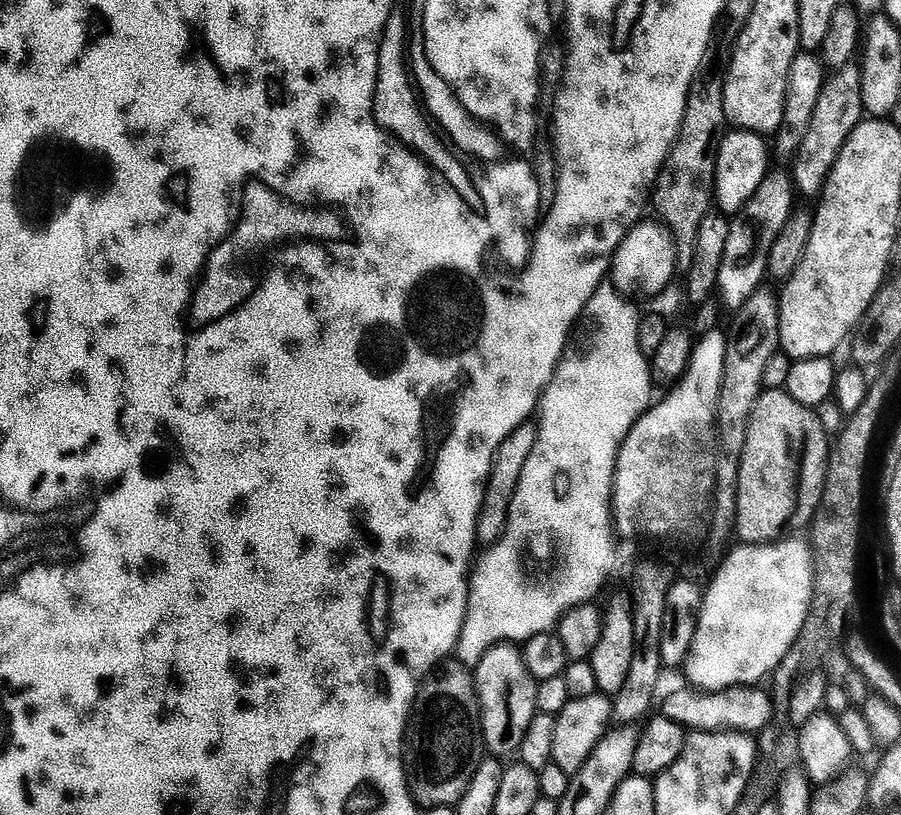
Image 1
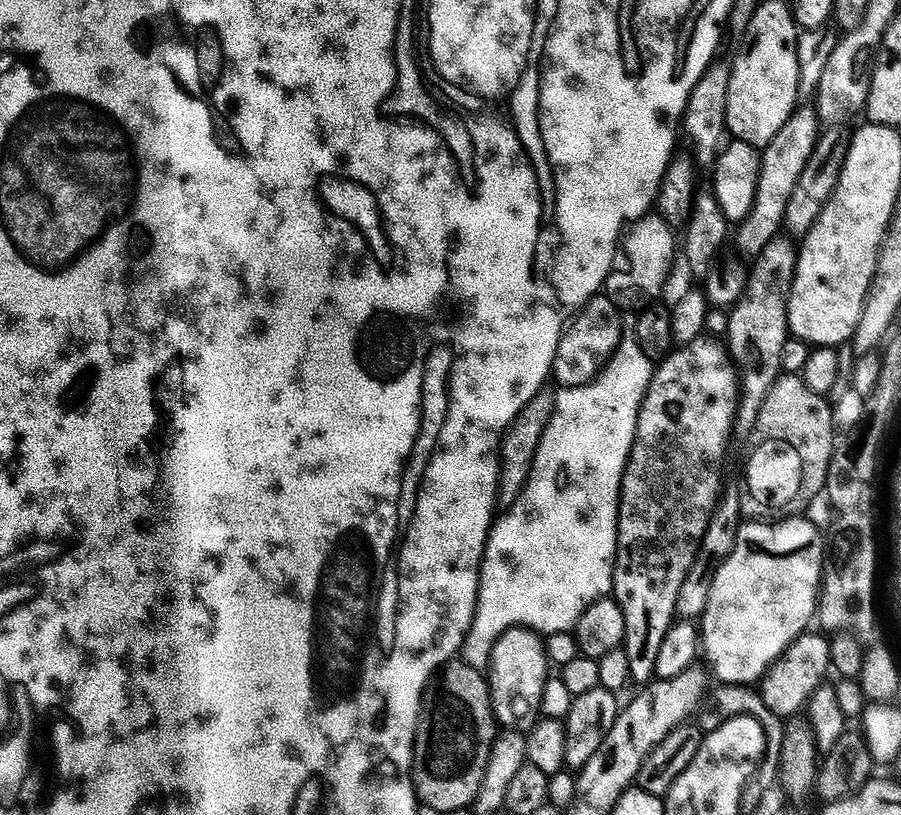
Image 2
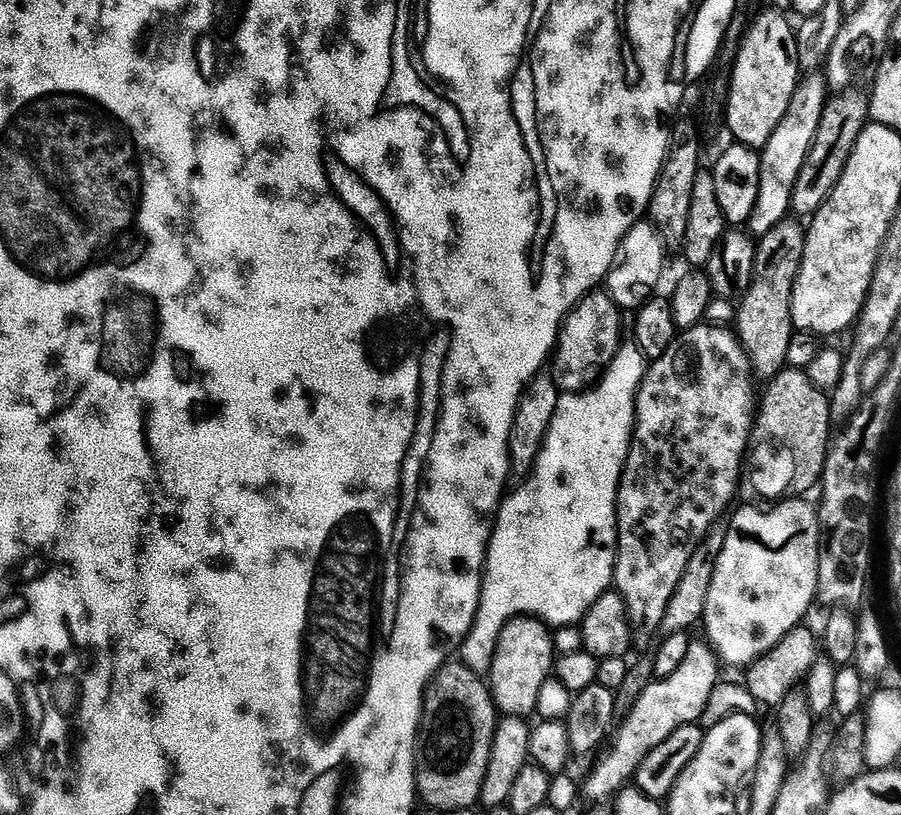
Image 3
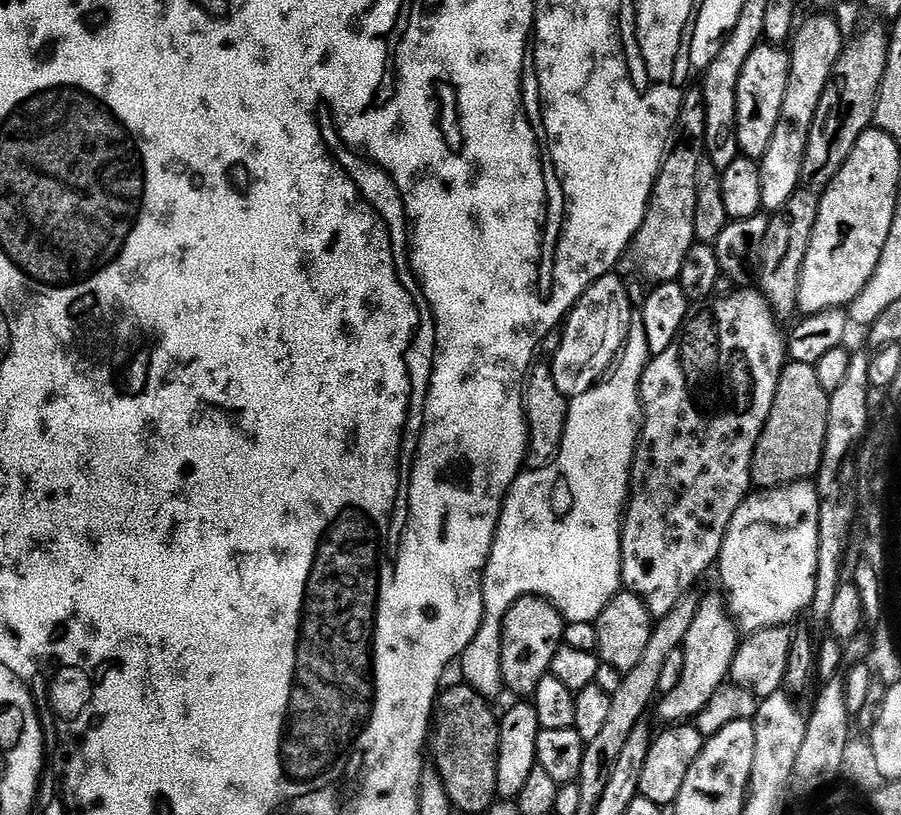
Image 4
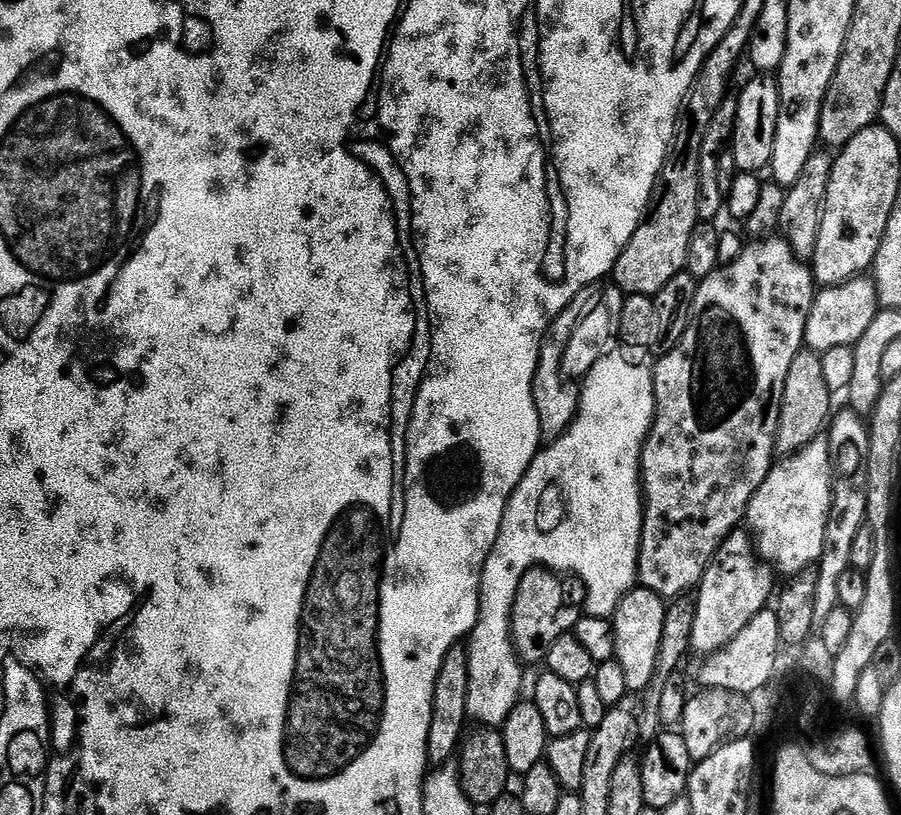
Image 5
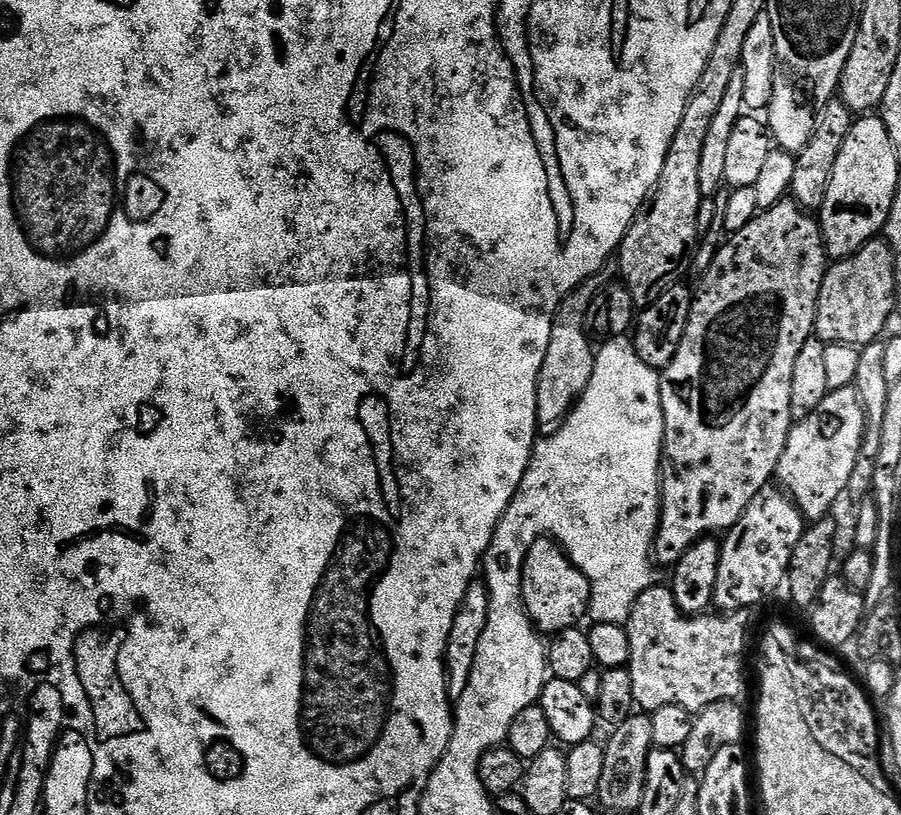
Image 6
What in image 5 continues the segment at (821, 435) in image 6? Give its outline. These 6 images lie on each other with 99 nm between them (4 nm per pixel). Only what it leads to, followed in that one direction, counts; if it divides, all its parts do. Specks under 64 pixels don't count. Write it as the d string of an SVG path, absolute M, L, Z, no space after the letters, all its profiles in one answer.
M821 438L805 446L795 456L773 463L768 471L768 477L764 479L762 486L758 486L754 498L748 504L746 524L749 524L747 527L751 535L758 538L759 555L765 561L773 560L768 562L774 565L777 573L785 572L785 577L791 578L798 572L811 569L819 561L823 554L824 535L832 510L833 481L833 454L830 451L829 441Z

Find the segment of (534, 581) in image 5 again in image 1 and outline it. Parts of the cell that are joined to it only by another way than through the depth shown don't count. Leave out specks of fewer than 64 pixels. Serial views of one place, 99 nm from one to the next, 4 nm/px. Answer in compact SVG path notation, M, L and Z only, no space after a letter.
M515 643L495 644L480 659L474 670L476 695L480 697L480 725L484 731L485 749L493 757L505 758L519 753L522 738L530 722L538 714L536 706L537 679L532 676L525 660L525 653Z

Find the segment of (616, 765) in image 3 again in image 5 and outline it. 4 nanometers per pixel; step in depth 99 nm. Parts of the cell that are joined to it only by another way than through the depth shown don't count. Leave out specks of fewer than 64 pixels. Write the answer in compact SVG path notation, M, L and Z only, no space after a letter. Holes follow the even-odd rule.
M737 530L724 539L708 569L704 571L695 593L696 614L693 622L691 651L701 652L707 658L720 648L726 647L759 612L769 607L772 596L771 567L762 563L757 545L747 531ZM761 564L761 565L760 565ZM768 567L768 568L763 568ZM700 592L700 593L699 593ZM772 596L772 597L771 597ZM768 599L769 604L768 604Z

